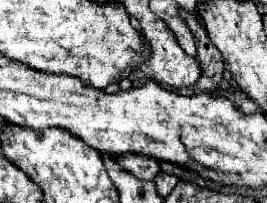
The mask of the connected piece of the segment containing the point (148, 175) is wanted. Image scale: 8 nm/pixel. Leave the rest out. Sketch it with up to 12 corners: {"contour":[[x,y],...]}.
{"contour":[[114,155],[124,171],[152,181],[160,171],[146,155]]}

